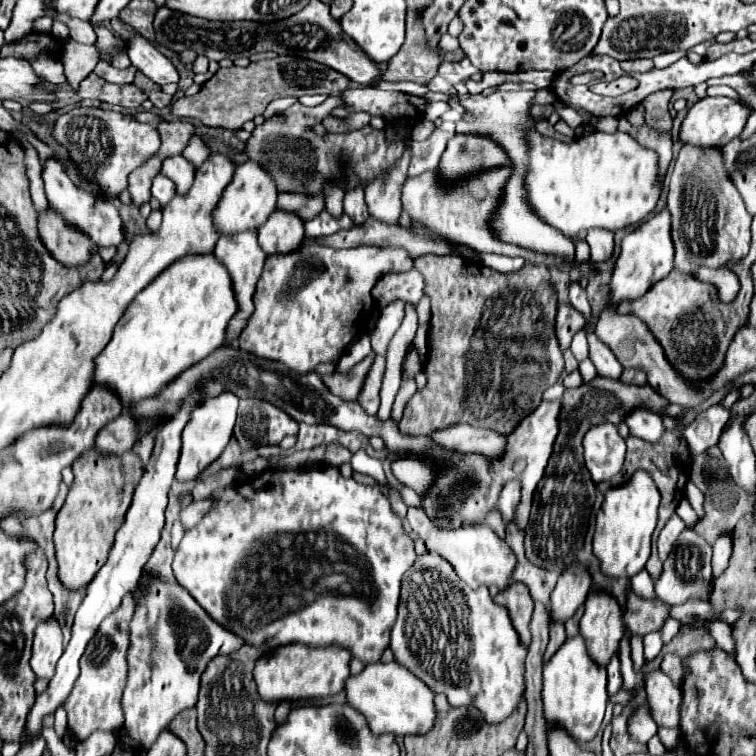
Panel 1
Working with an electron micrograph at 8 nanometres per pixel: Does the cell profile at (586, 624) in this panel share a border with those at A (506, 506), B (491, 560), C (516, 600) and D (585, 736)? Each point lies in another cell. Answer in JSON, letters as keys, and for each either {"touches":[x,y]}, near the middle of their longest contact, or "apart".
{"A":"apart","B":"apart","C":"apart","D":{"touches":[588,653]}}

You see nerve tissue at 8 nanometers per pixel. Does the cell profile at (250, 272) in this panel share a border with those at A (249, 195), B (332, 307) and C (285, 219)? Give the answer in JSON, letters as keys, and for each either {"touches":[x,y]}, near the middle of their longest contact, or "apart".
{"A":{"touches":[239,231]},"B":{"touches":[252,298]},"C":{"touches":[259,244]}}

